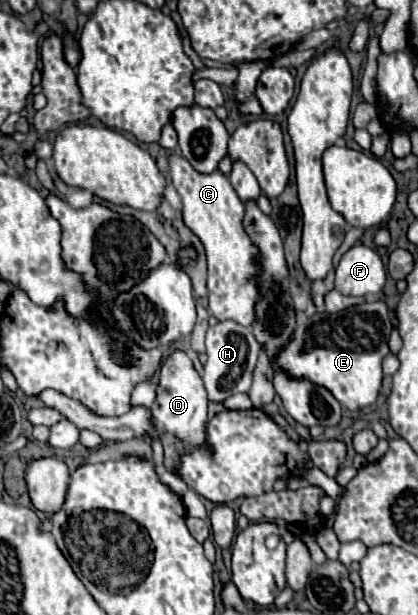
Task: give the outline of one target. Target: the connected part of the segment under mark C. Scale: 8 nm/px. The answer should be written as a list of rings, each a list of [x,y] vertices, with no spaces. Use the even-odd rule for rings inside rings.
[[[171,154],[167,160],[171,184],[183,200],[183,220],[193,234],[199,236],[207,252],[209,312],[219,322],[233,320],[241,326],[251,326],[253,306],[257,302],[257,264],[253,262],[257,250],[253,250],[253,244],[241,226],[245,212],[243,202],[223,172],[215,170],[211,174],[201,174],[181,154]]]

